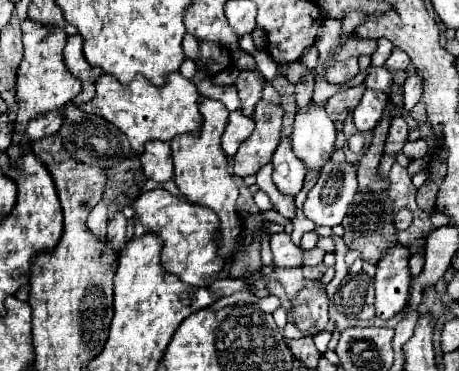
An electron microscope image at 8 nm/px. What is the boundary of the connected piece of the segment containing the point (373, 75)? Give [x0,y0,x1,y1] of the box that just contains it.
[365,68,393,92]

